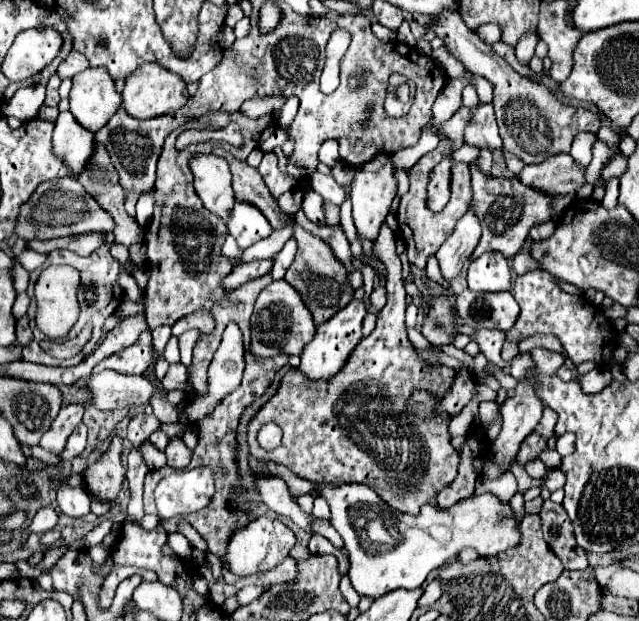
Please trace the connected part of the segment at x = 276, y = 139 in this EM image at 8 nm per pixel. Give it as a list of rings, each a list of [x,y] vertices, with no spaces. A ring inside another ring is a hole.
[[[282,126],[276,128],[276,131],[265,141],[261,141],[259,149],[265,154],[268,152],[273,152],[274,148],[280,145],[284,154],[289,157],[293,153],[293,143],[287,143],[289,140],[289,135],[286,133],[287,127]]]

